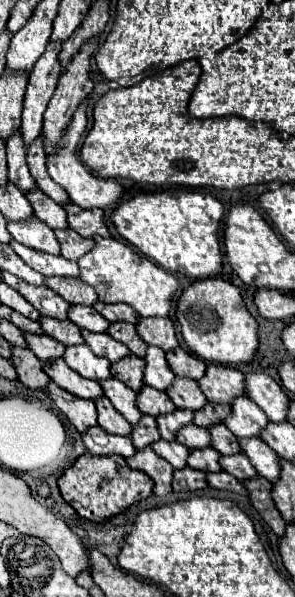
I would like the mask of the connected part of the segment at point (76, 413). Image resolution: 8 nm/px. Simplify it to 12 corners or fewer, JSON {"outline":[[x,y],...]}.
{"outline":[[57,383],[45,391],[73,427],[83,433],[97,425],[97,409]]}

